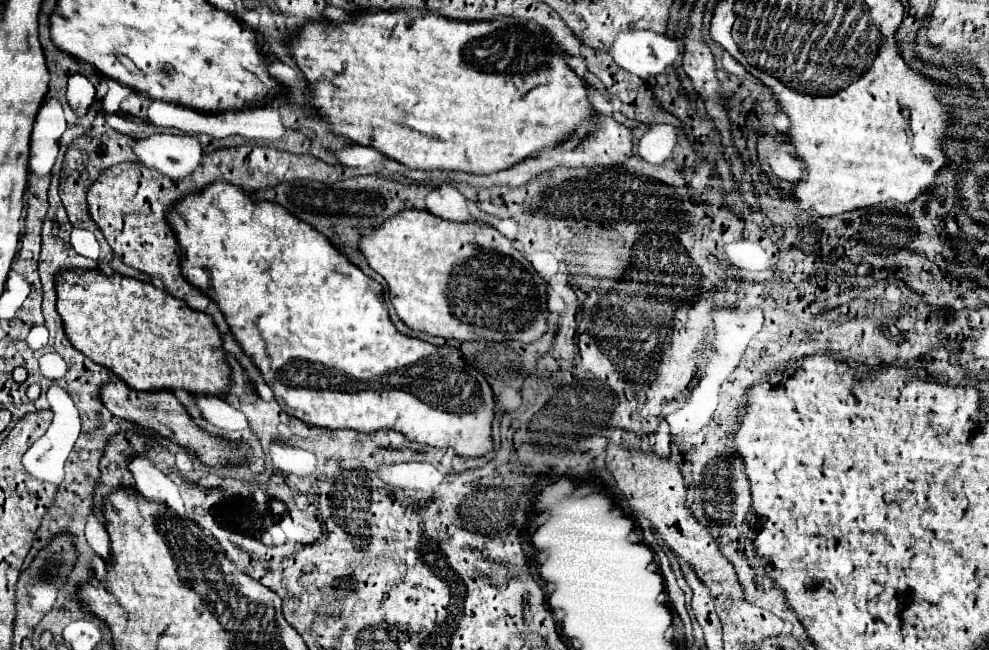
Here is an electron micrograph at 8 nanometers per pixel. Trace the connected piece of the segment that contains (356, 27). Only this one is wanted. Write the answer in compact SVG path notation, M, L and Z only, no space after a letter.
M384 10L378 14L356 14L346 24L306 24L298 36L292 38L292 56L308 80L308 90L312 94L312 104L322 116L328 116L330 130L342 134L356 144L372 146L388 158L394 158L408 168L416 170L450 170L450 172L470 172L470 174L494 174L506 170L524 158L554 148L574 138L580 126L592 124L596 110L588 98L586 82L570 68L566 58L558 52L558 42L534 20L520 20L514 16L504 16L492 22L458 22L442 18L440 14L426 14L420 10Z

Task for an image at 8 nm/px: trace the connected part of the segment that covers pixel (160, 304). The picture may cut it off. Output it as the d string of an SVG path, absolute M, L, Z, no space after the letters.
M68 270L56 274L58 314L62 316L68 340L76 350L96 364L118 374L136 390L184 390L188 394L224 396L232 384L232 368L226 360L220 332L210 314L192 310L180 298L172 298L166 290L152 284L126 278L120 274L106 276L96 270Z

